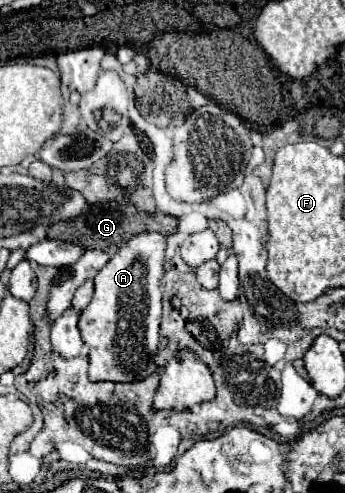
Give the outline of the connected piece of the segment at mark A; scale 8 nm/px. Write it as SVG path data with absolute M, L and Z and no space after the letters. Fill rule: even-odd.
M158 232L134 236L94 276L94 298L78 318L78 330L90 348L90 382L138 382L158 370L154 354L160 346L162 292L158 284L164 272L164 240Z

